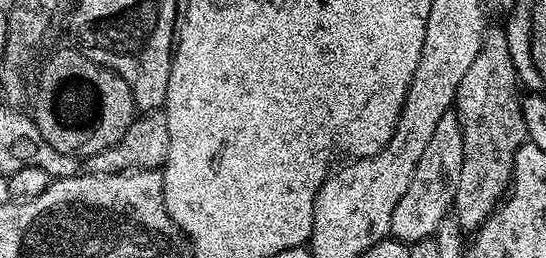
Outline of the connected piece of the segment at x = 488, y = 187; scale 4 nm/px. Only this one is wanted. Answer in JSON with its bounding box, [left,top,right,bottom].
[453,27,528,231]

